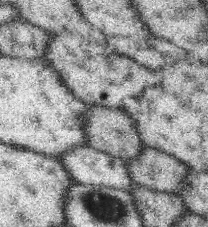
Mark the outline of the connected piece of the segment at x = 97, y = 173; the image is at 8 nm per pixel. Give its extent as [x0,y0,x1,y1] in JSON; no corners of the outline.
[59,145,135,191]

